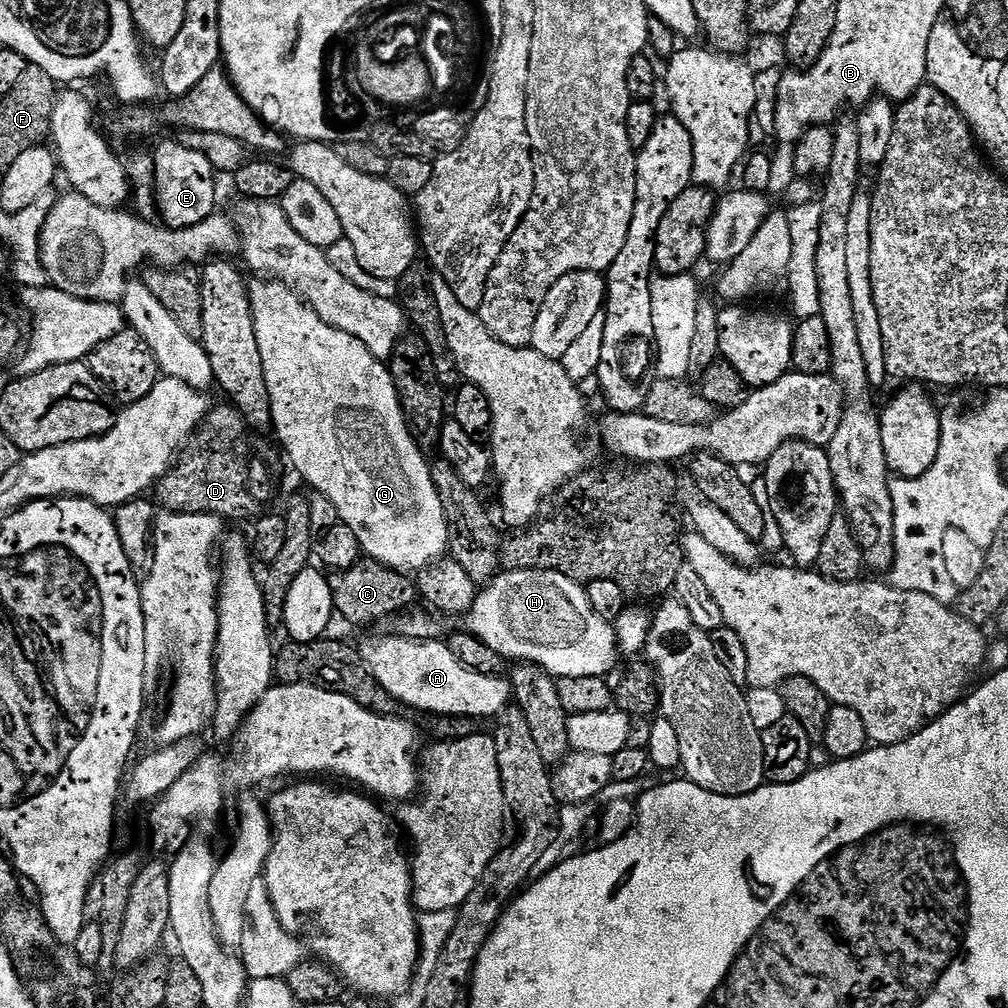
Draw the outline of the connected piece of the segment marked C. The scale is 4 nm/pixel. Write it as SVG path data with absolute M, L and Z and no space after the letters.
M367 558L360 559L345 572L333 571L328 576L328 585L335 615L352 624L372 624L375 620L386 619L387 616L395 617L411 609L415 605L412 603L418 600L418 589L405 573L393 572L385 564Z

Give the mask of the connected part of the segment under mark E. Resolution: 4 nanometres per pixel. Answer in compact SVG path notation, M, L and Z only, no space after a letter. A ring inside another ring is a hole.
M177 146L170 147L169 152L156 156L156 200L158 212L164 215L163 223L169 228L189 228L198 226L206 218L210 218L216 211L216 179L218 173L213 168L206 155L195 150L186 150Z

